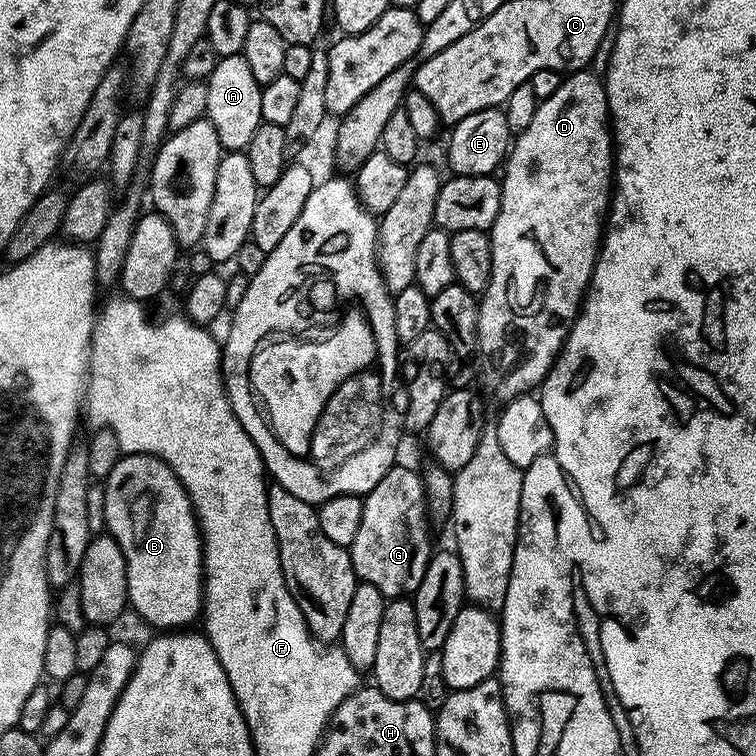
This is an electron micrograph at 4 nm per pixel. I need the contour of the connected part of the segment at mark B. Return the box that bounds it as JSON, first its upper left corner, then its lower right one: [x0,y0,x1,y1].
[103,454,204,630]

